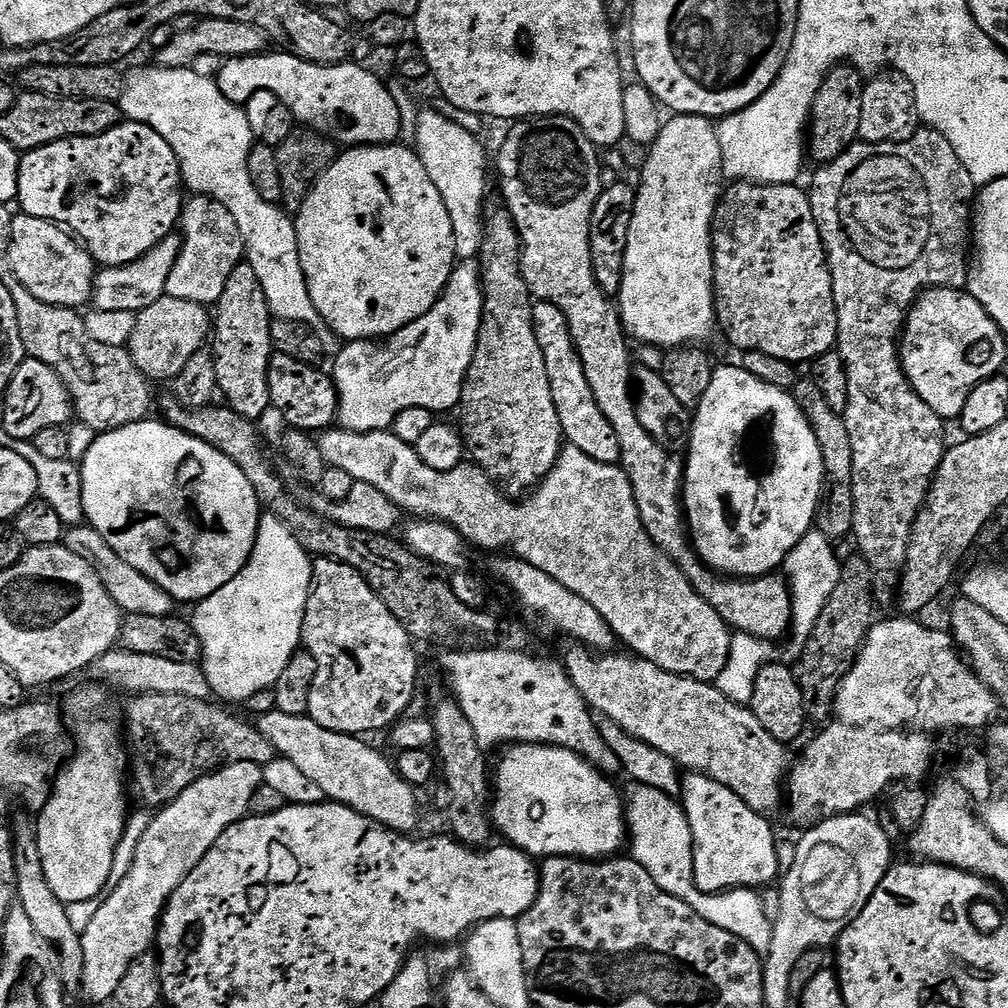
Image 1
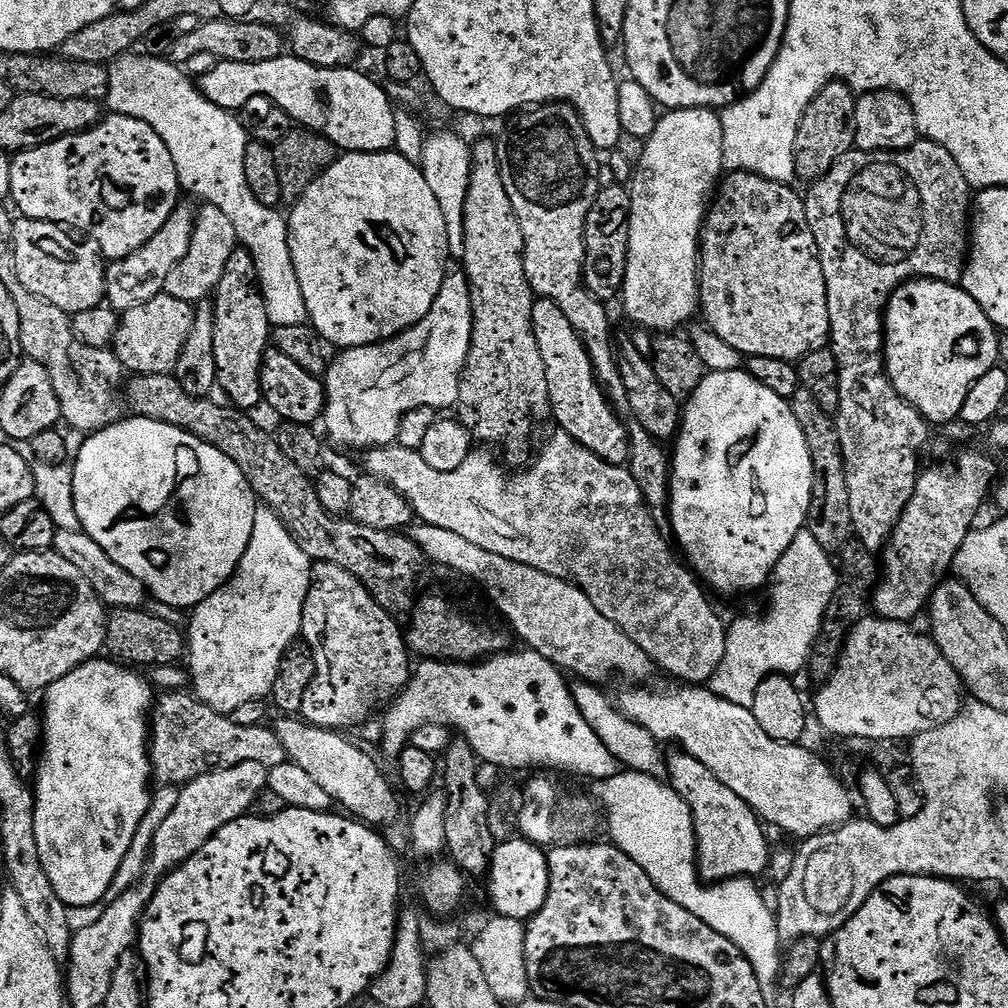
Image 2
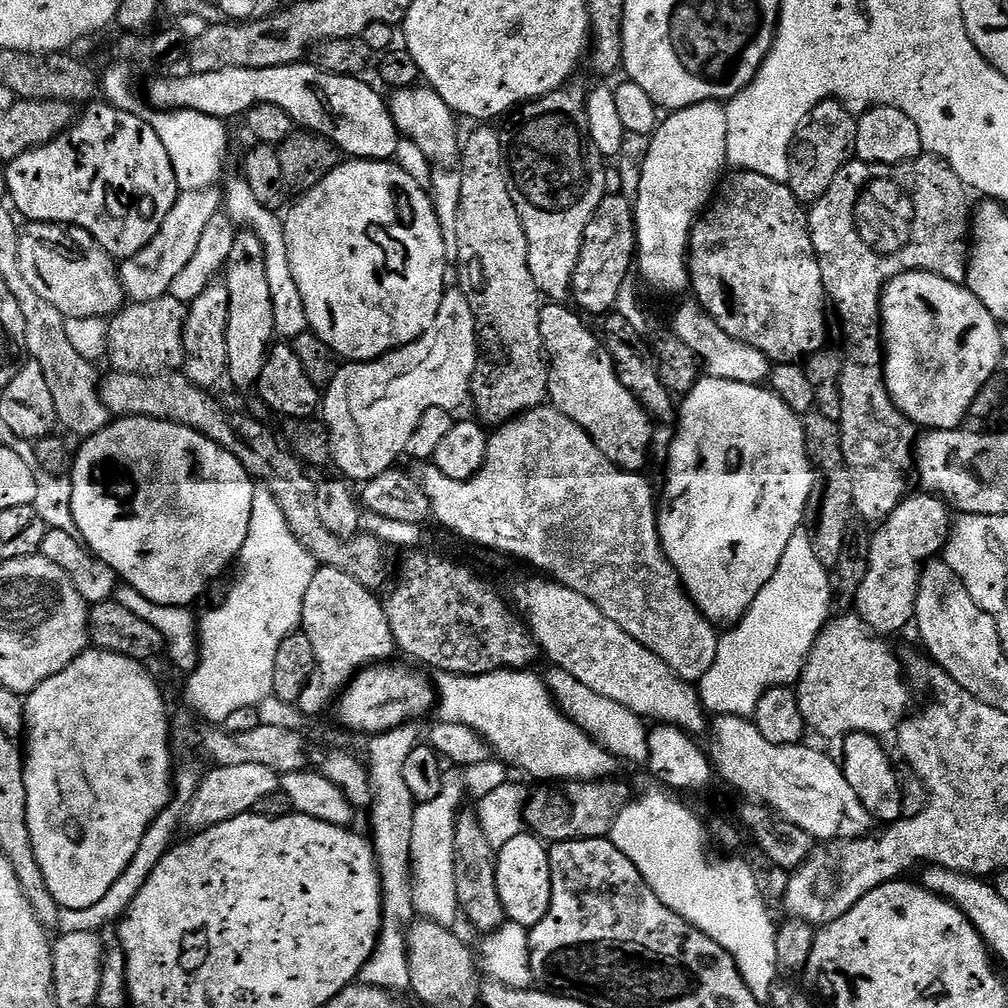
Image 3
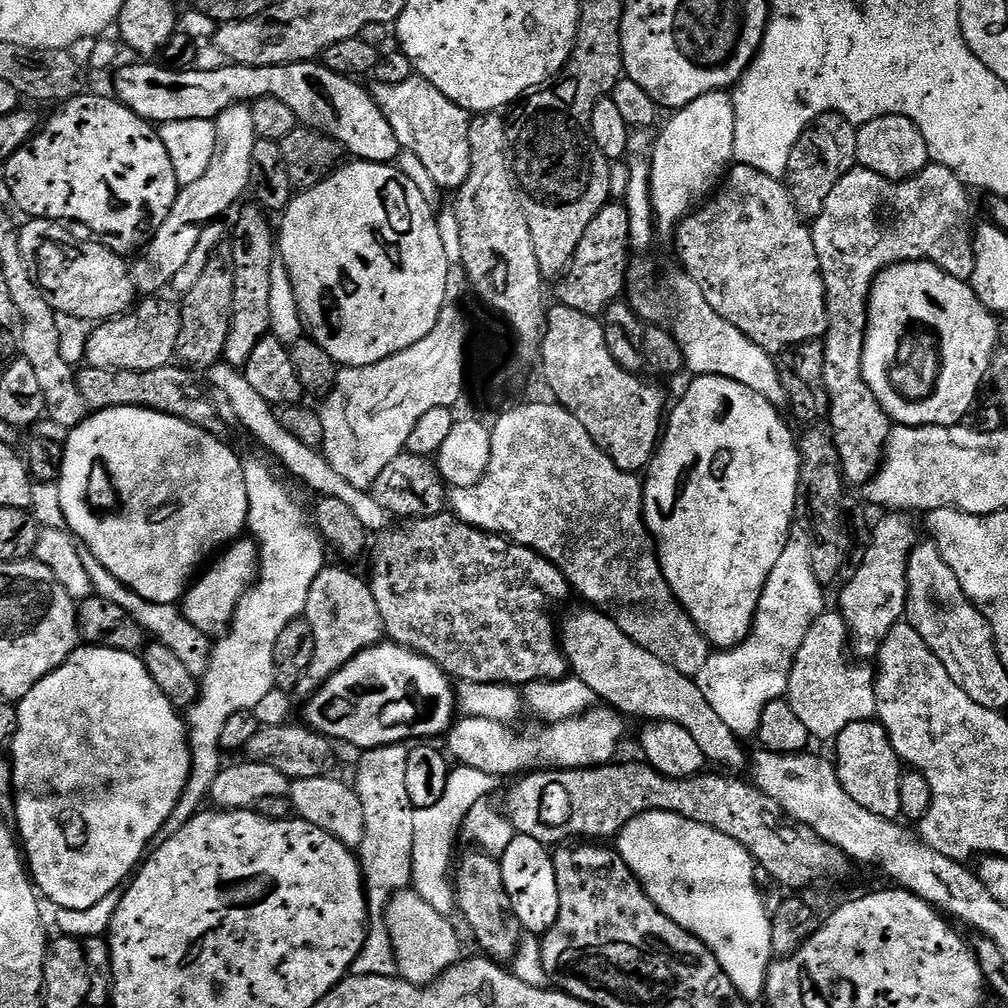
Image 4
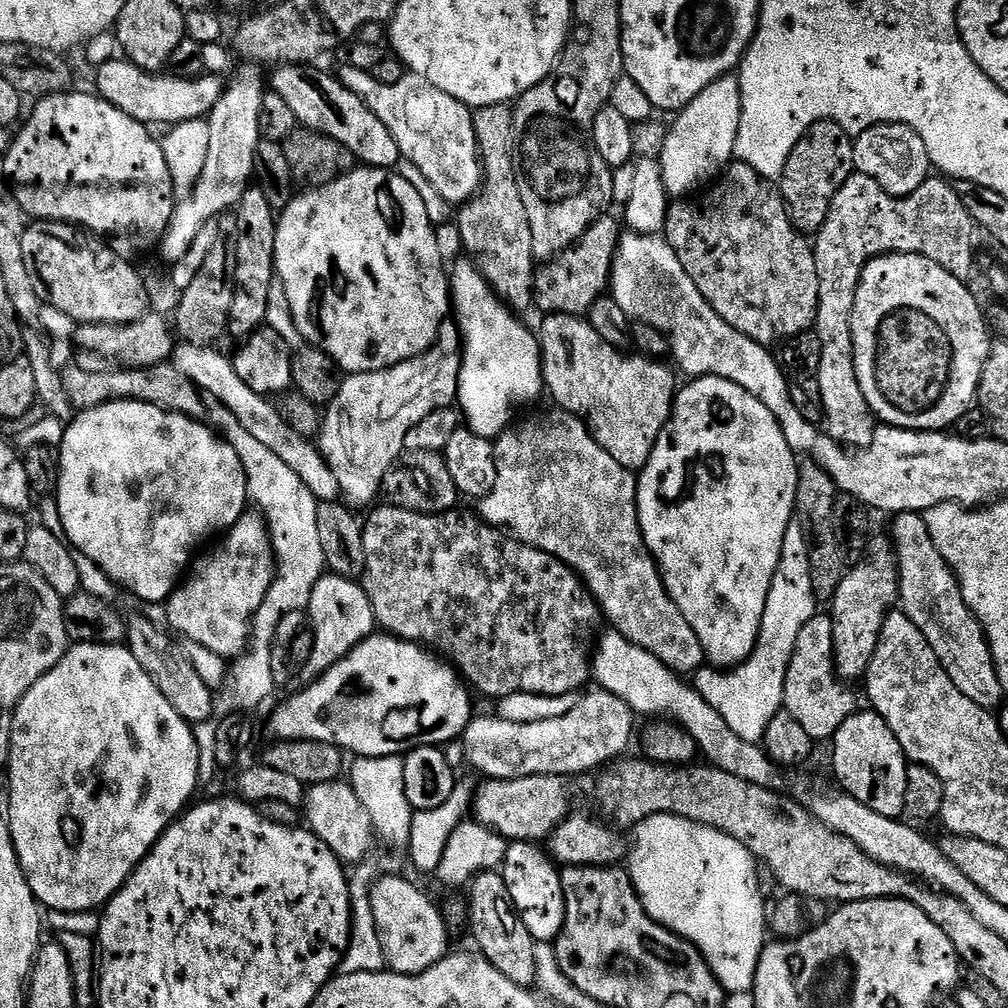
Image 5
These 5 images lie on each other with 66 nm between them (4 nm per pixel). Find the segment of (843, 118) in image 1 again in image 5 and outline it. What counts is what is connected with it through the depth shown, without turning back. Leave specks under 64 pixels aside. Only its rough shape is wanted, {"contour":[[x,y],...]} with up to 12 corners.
{"contour":[[810,126],[778,181],[794,227],[819,232],[855,172],[853,137]]}

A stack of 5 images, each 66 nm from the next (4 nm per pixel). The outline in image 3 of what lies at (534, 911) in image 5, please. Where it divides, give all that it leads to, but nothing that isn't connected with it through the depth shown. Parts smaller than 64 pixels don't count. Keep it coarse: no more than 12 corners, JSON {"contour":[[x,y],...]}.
{"contour":[[521,834],[502,846],[504,915],[531,930],[550,910],[548,848]]}

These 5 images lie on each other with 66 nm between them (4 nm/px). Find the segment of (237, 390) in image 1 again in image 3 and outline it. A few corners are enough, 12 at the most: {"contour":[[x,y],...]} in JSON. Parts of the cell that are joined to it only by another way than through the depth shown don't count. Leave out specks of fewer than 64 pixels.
{"contour":[[237,231],[229,288],[226,376],[257,383],[274,340],[264,243]]}

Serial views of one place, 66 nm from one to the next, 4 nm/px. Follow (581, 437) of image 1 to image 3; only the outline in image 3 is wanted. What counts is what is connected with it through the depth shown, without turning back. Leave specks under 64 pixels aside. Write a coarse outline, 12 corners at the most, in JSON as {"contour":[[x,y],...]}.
{"contour":[[564,302],[540,309],[551,407],[640,472],[653,421]]}

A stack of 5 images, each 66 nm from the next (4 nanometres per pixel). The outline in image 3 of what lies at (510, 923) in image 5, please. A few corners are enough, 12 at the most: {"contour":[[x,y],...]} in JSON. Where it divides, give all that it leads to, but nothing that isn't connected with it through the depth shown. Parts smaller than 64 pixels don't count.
{"contour":[[475,811],[454,830],[463,915],[480,934],[506,922],[496,857]]}

